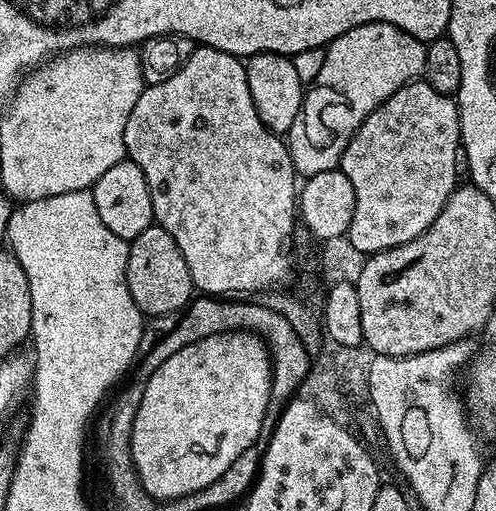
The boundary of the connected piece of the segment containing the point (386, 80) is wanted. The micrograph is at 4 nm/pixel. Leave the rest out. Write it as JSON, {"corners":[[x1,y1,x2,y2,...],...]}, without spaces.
{"corners":[[361,24,348,30,348,34,340,34,340,38,333,40,326,48,320,74,316,74,313,84,305,89,302,112,298,115,298,120,292,122,288,133,288,147,295,173,305,178,338,168,342,163,342,152,358,127,366,121,368,114,372,114,376,106,392,98,396,90,422,76,425,53,426,44,423,41,412,38,412,34,391,24]]}

